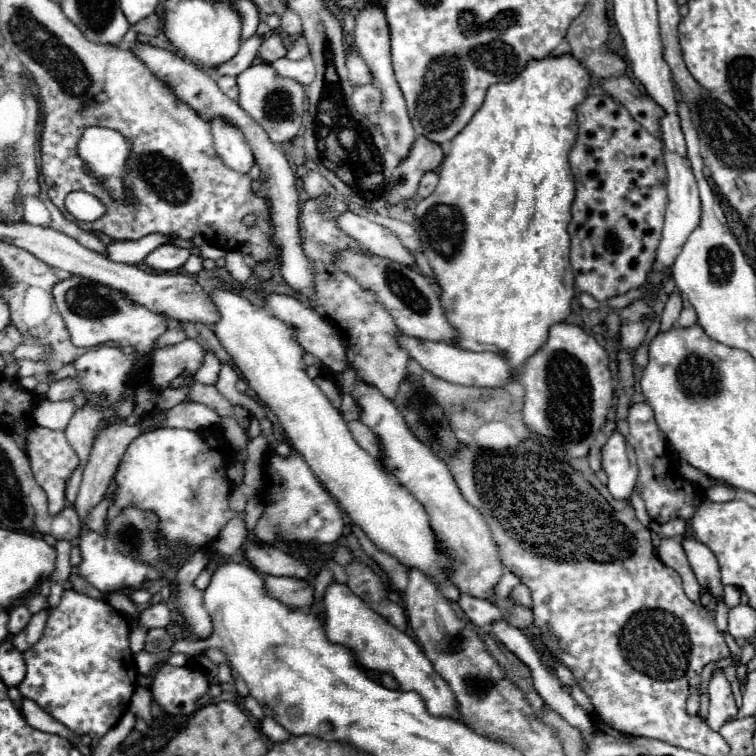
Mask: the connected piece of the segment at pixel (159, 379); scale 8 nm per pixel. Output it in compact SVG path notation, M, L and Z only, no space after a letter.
M186 338L184 342L156 350L150 360L150 380L156 388L168 388L170 382L182 372L192 372L202 366L206 350L196 342Z

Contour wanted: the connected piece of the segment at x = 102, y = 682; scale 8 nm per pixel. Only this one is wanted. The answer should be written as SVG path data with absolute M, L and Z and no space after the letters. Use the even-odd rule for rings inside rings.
M64 590L60 604L50 612L42 638L24 652L26 678L22 680L22 696L36 702L54 720L70 728L74 734L88 734L92 738L90 748L96 748L98 740L118 724L122 714L128 710L132 692L138 684L138 668L134 654L130 650L130 624L126 618L116 614L116 610L106 600L96 600L74 590Z

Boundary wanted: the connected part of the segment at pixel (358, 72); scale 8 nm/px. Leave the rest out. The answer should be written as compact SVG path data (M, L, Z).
M348 48L346 50L346 68L348 68L348 78L354 86L362 86L362 84L370 84L372 76L368 66L364 64L364 60L360 56L356 56L358 52Z

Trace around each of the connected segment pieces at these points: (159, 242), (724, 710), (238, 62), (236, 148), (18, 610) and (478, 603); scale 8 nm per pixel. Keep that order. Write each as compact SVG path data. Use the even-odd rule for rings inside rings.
M148 234L140 240L134 242L112 242L108 246L108 258L114 262L124 262L124 264L138 264L142 262L152 250L156 250L158 246L164 246L168 242L172 242L176 236L160 236L156 234Z
M716 670L712 674L712 680L708 684L708 694L710 694L710 710L708 710L708 726L718 732L722 724L738 714L738 708L734 704L734 696L730 690L730 684L726 684L726 676L722 670Z
M254 34L252 38L244 40L242 46L240 46L240 50L238 50L238 54L236 54L230 62L224 62L224 64L220 64L220 66L216 68L218 74L222 74L222 76L224 76L224 74L228 74L228 76L238 76L238 74L244 72L246 68L250 68L252 62L254 62L254 58L258 56L258 48L260 48L262 40L264 40L264 36L260 36L260 34Z
M222 118L210 120L212 134L214 134L214 146L218 156L224 160L224 164L236 172L248 174L254 166L254 156L250 152L250 146L244 140L244 134L240 128L230 126Z
M18 604L10 610L10 622L8 622L8 632L10 634L18 634L30 620L32 612L24 606L24 604Z
M462 594L460 600L458 600L458 604L466 612L466 616L470 618L470 622L474 626L478 626L478 628L490 626L490 624L494 624L496 620L502 618L502 610L496 604L492 604L490 600L480 600L480 598Z

